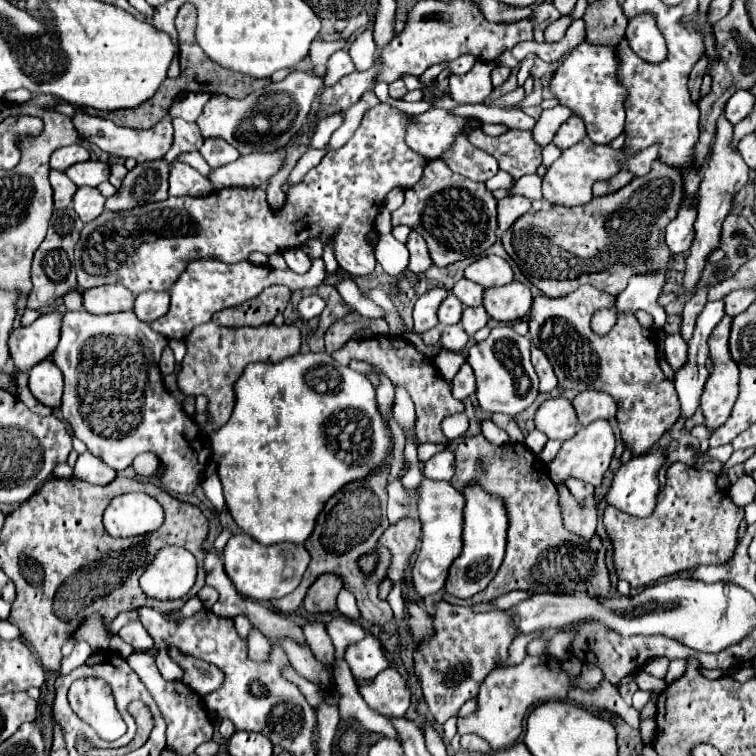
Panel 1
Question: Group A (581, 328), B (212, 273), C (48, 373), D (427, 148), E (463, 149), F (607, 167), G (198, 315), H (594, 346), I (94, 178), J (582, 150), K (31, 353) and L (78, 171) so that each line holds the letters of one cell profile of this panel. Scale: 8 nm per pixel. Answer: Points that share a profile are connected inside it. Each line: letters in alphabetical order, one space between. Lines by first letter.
A H
B G
C
D
E
F J
I L
K

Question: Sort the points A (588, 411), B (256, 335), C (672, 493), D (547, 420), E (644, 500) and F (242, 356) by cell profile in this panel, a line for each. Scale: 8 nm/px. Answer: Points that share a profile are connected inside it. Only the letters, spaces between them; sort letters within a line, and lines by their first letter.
A
B F
C
D
E

